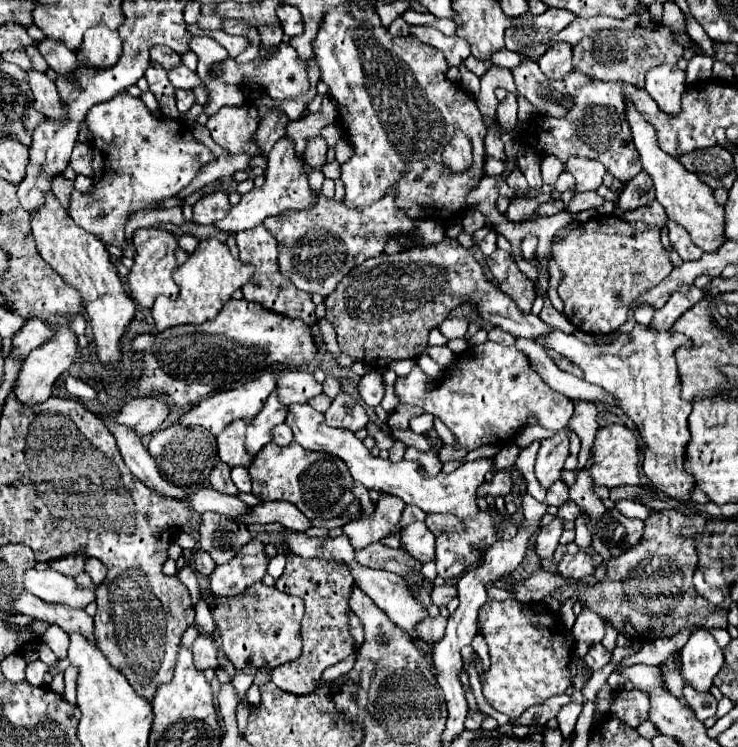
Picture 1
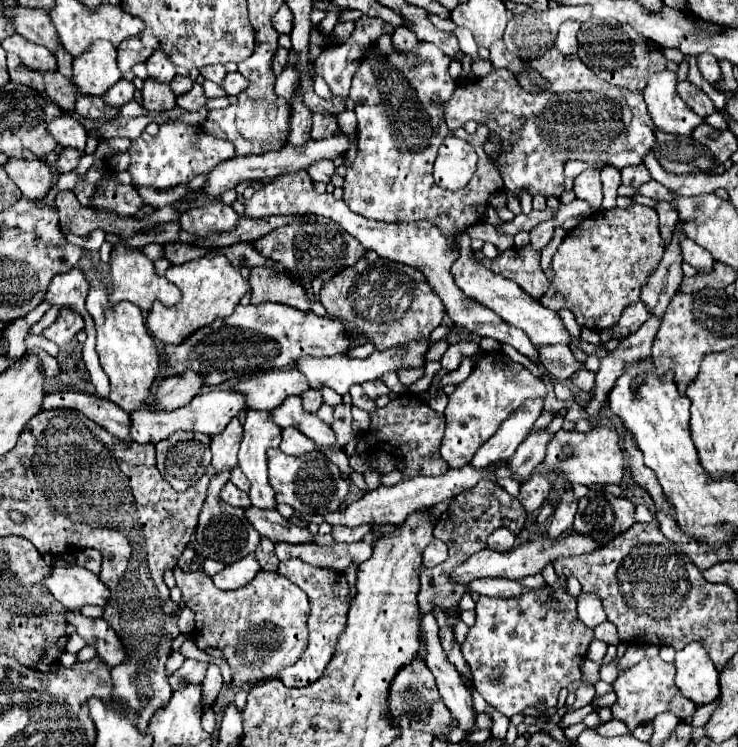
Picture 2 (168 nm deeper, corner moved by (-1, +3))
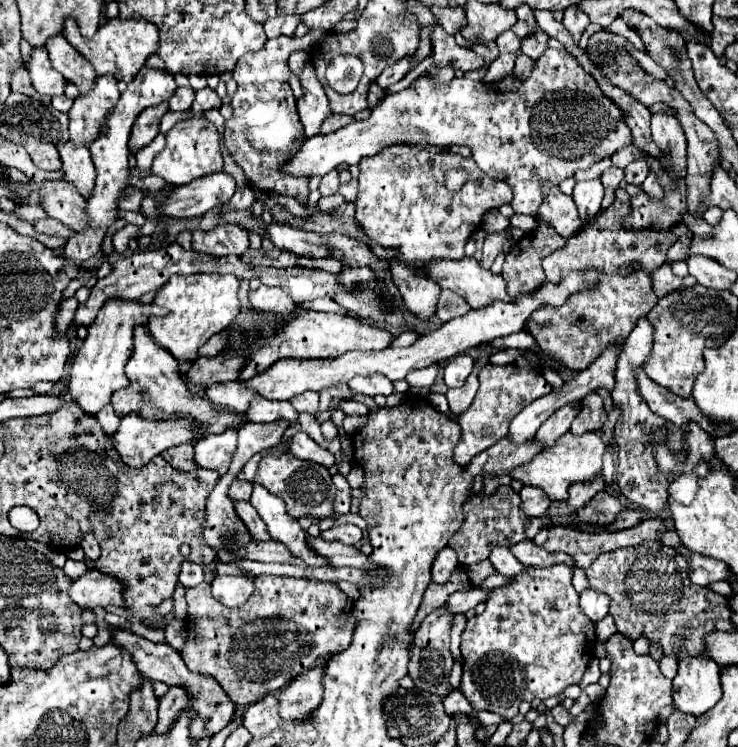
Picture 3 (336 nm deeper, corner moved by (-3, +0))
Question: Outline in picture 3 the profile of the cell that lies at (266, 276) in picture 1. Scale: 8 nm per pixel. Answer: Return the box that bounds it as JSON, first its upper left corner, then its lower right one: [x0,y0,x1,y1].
[250,285,298,313]

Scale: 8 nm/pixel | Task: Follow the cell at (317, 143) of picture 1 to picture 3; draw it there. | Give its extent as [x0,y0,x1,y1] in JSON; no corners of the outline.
[320,171,340,195]

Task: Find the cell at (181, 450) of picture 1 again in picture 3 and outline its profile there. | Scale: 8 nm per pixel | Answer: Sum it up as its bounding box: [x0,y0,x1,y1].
[162,443,198,473]

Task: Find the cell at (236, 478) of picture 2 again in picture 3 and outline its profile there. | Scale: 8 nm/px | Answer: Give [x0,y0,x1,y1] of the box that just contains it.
[228,479,252,501]

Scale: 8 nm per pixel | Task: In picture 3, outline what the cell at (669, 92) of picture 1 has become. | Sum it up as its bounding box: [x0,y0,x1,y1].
[652,111,686,177]

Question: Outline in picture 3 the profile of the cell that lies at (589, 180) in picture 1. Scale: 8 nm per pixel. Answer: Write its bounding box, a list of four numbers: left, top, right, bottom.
[572,179,604,221]

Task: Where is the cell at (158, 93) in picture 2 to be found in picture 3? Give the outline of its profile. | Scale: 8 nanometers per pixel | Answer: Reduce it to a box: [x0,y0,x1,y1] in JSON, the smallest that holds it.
[130,103,168,153]

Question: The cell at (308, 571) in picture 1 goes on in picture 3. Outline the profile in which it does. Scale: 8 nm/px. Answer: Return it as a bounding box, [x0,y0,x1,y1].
[278,663,324,719]

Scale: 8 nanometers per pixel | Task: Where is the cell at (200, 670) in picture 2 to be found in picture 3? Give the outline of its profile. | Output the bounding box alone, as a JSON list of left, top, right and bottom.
[154,685,190,731]

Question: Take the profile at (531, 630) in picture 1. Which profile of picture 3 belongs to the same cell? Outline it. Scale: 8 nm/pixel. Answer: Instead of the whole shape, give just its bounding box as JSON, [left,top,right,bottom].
[460,565,594,719]

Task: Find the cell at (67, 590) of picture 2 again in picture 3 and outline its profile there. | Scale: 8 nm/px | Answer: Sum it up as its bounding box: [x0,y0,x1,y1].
[68,569,124,609]

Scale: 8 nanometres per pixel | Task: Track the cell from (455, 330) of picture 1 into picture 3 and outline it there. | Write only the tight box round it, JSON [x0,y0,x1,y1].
[406,365,438,387]

